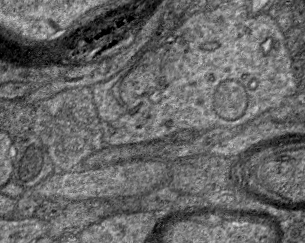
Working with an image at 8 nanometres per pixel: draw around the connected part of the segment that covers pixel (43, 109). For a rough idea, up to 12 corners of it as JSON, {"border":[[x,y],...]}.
{"border":[[90,87],[39,102],[30,130],[54,172],[105,146]]}

